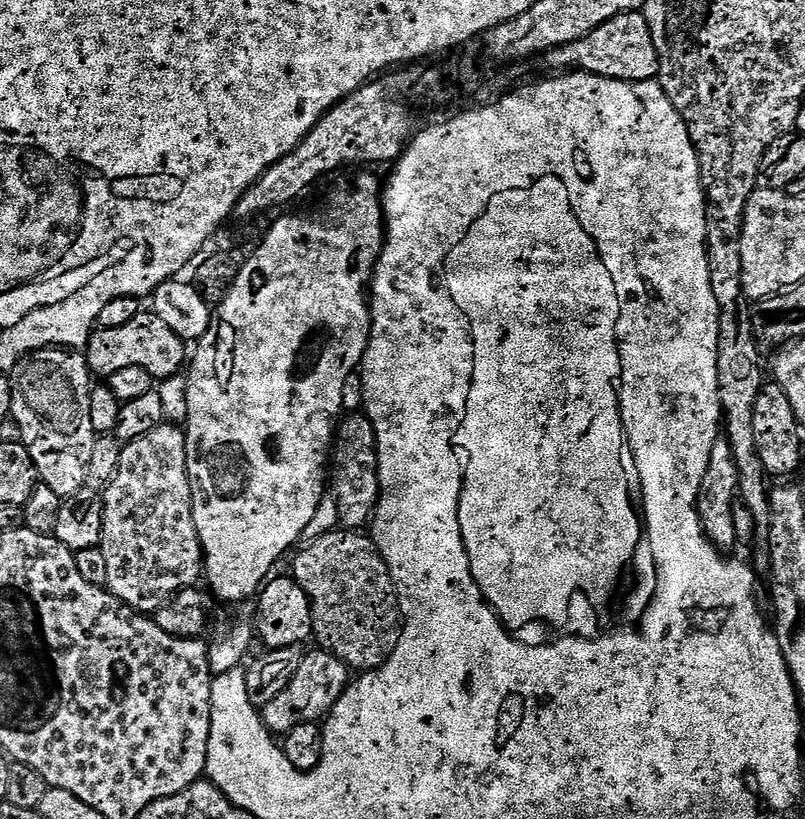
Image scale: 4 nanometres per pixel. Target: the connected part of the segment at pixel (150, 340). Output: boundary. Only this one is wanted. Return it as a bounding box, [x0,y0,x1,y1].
[86,314,186,381]

